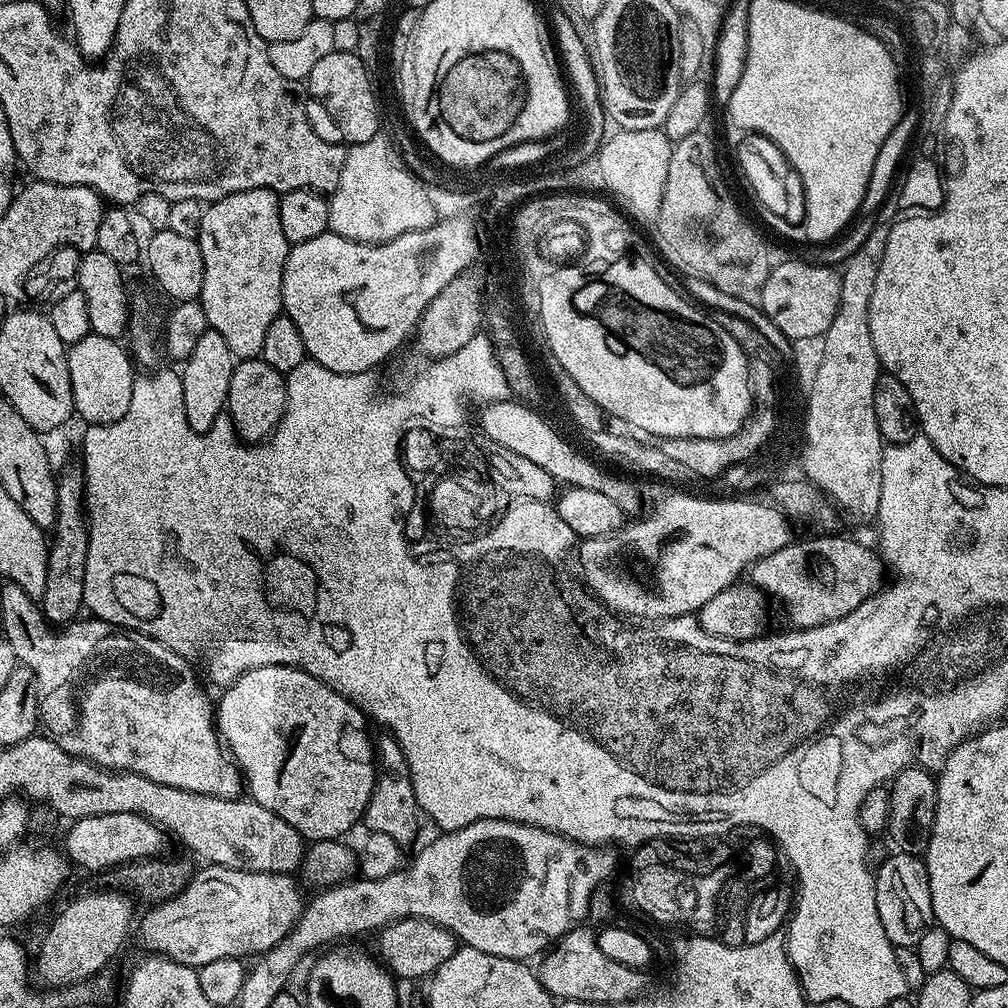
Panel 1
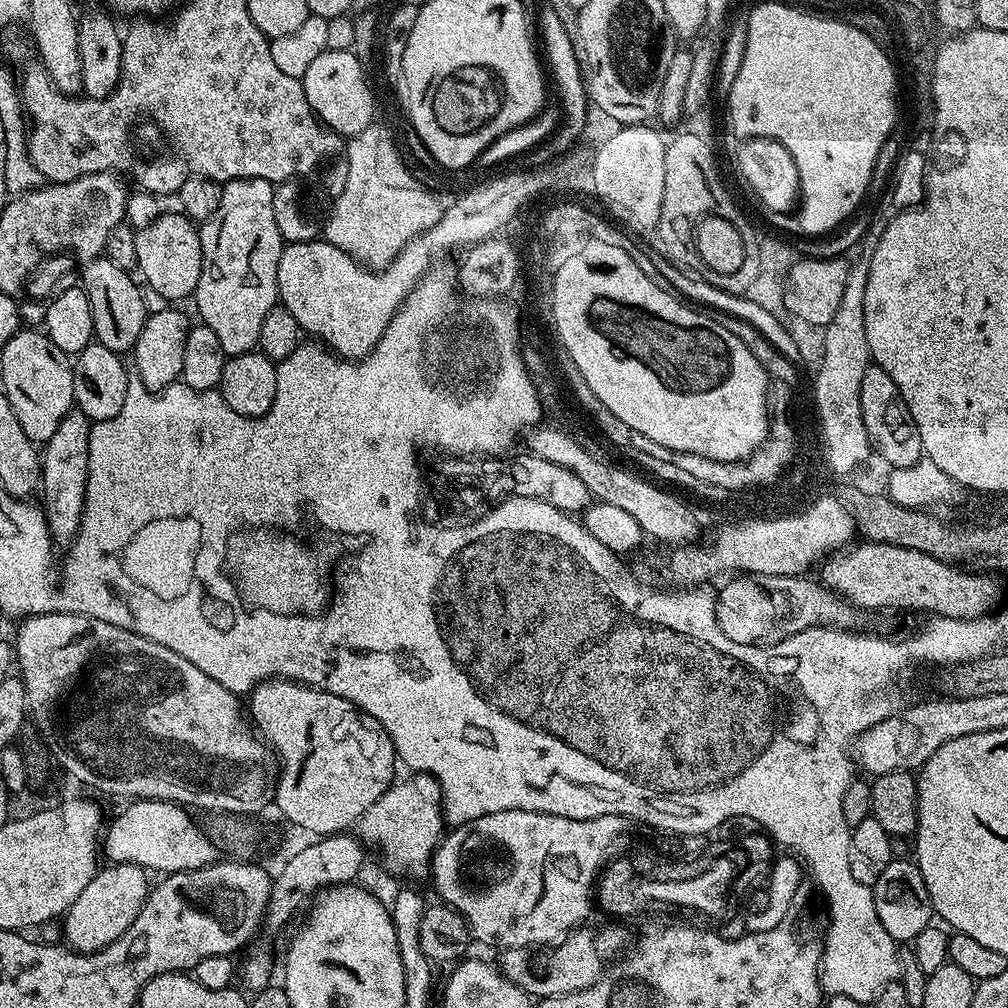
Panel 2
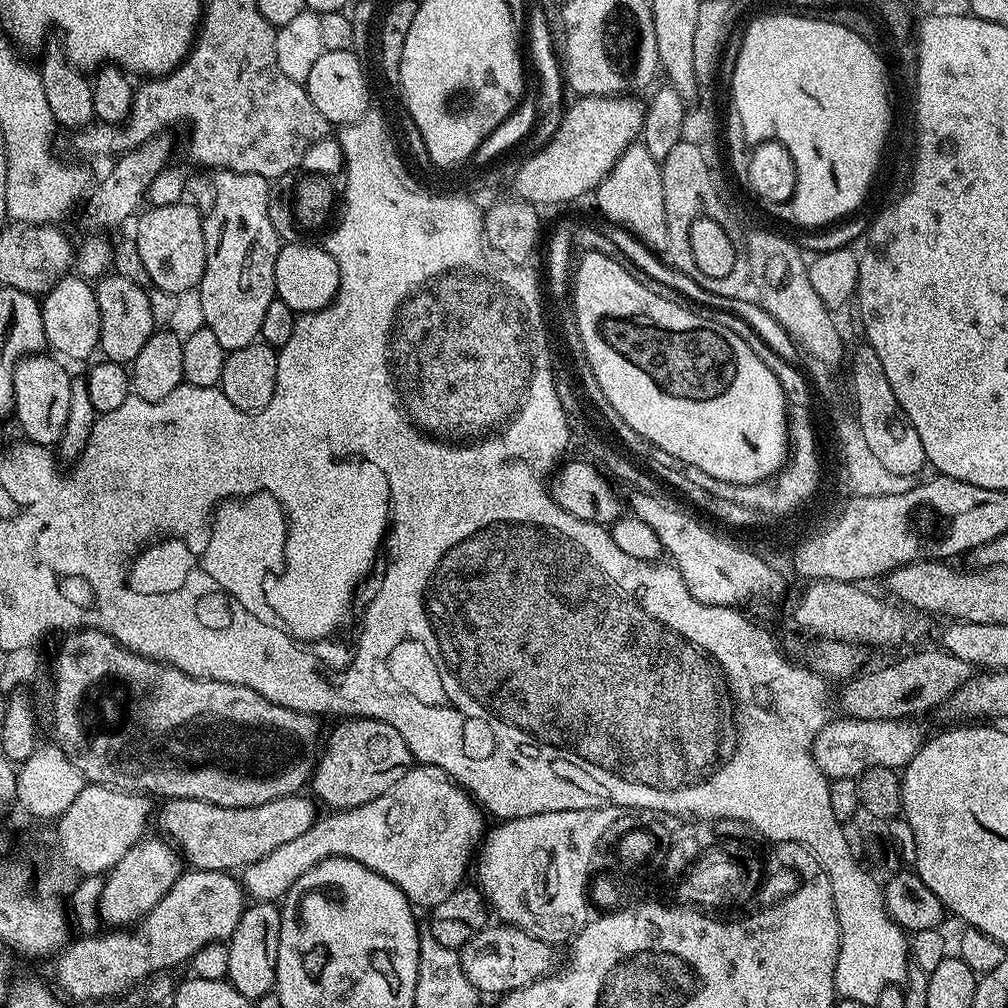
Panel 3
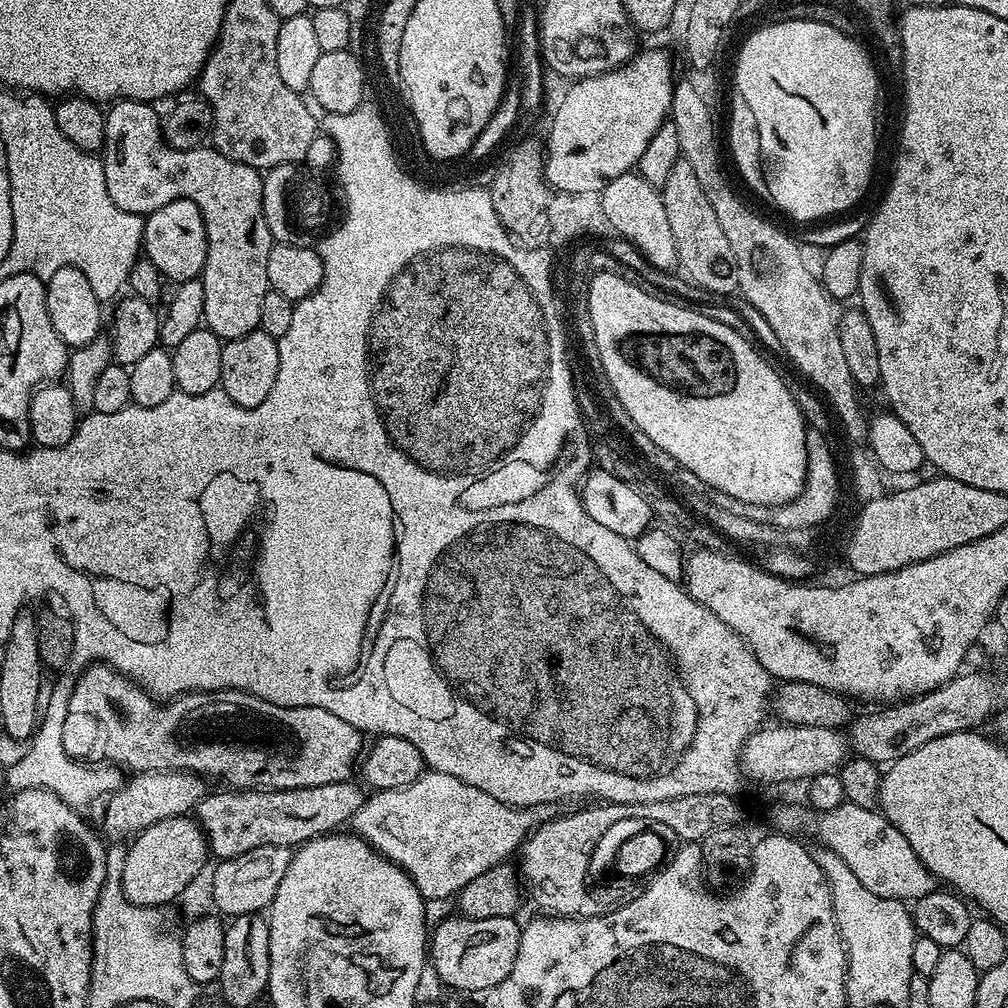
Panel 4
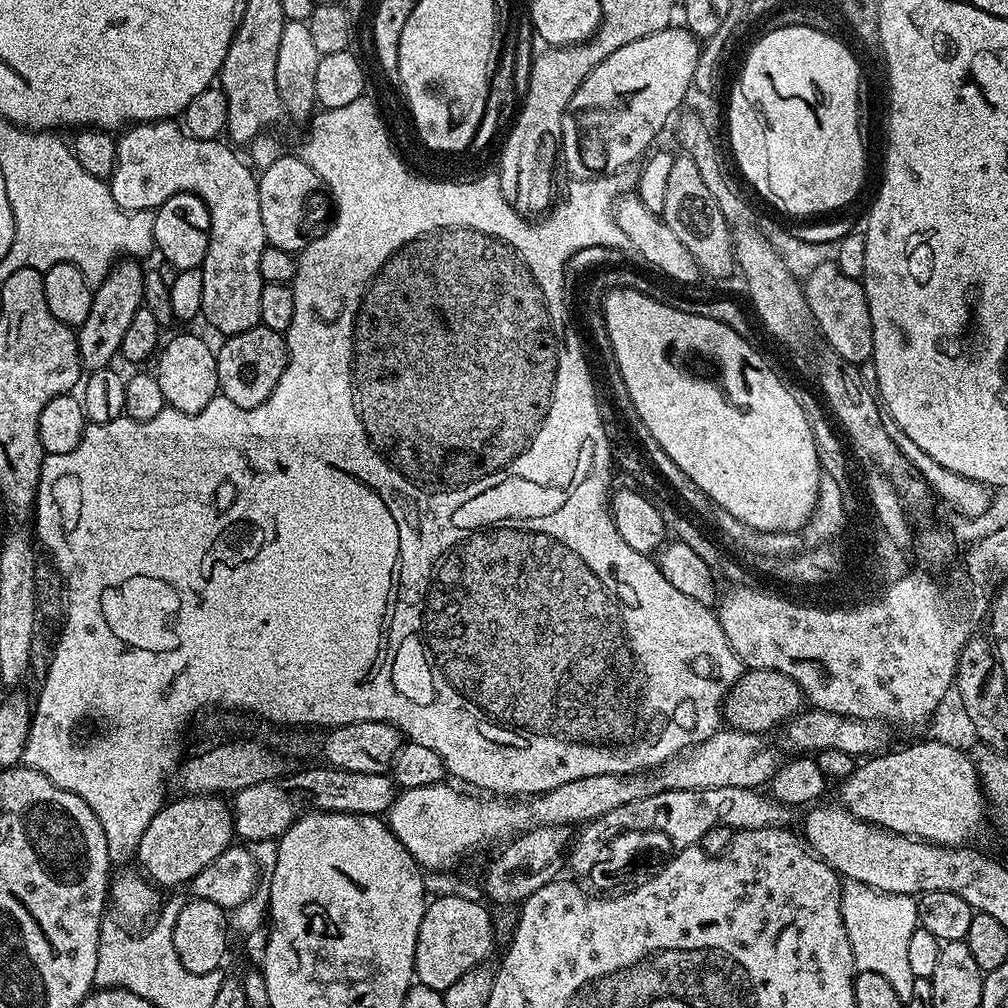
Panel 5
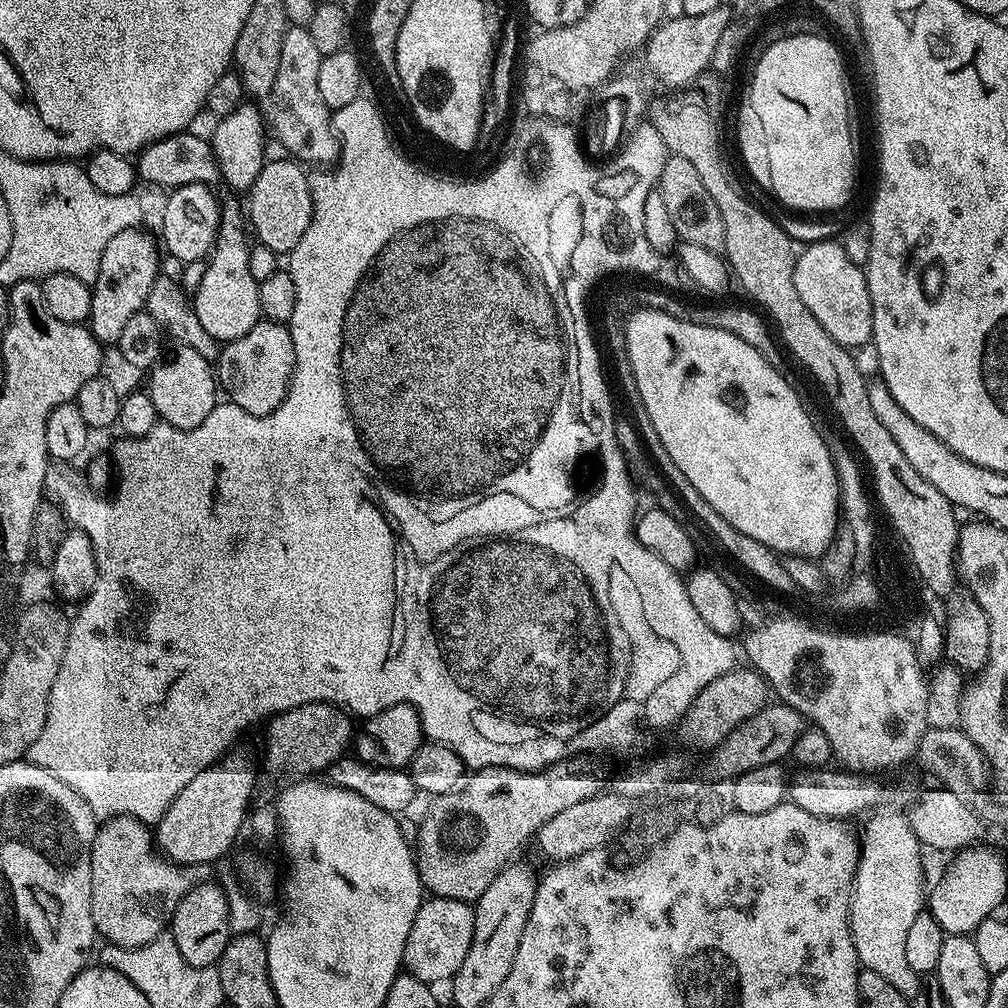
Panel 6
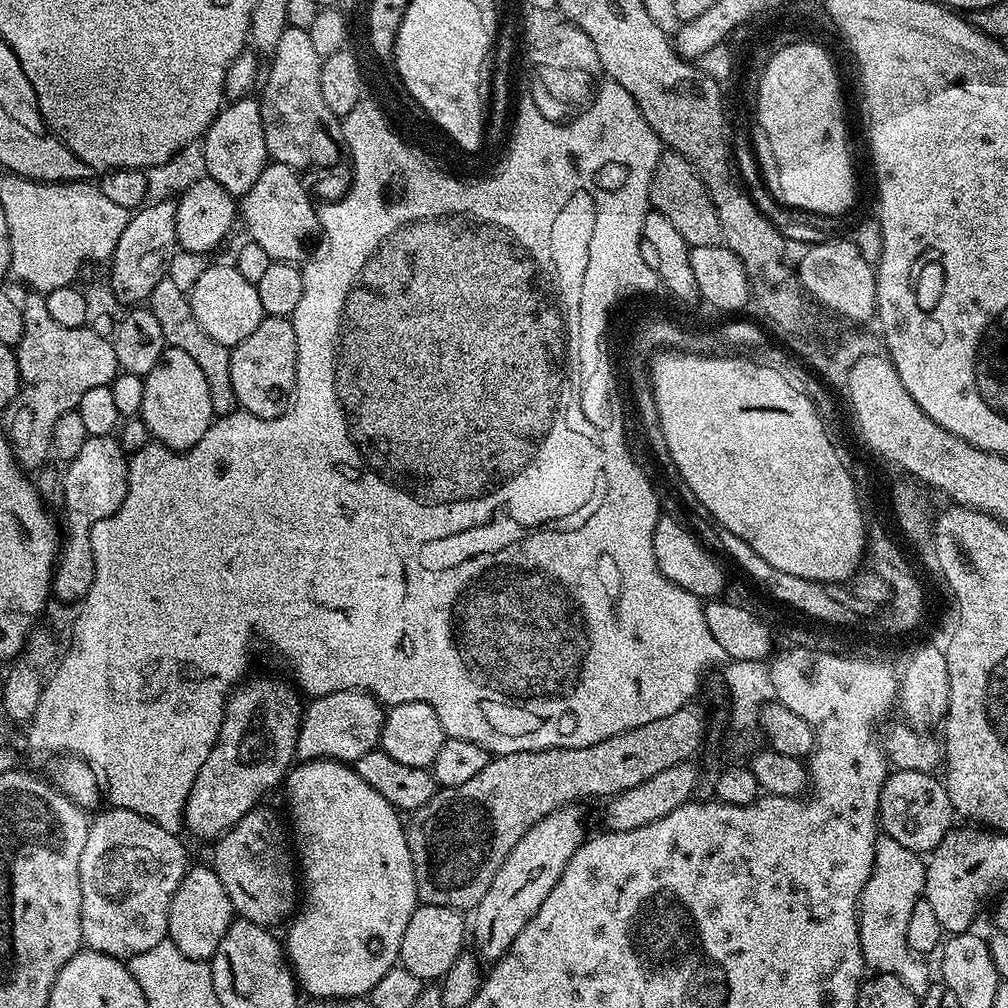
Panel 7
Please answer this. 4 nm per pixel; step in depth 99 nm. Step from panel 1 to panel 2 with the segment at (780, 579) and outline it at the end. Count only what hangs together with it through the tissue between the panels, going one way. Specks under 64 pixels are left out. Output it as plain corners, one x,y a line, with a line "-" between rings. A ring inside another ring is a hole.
856,542
831,553
819,568
818,576
824,587
847,600
857,610
913,608
923,614
977,620
1001,607
1000,584
995,580
995,575
983,571
964,571
928,553
900,545

